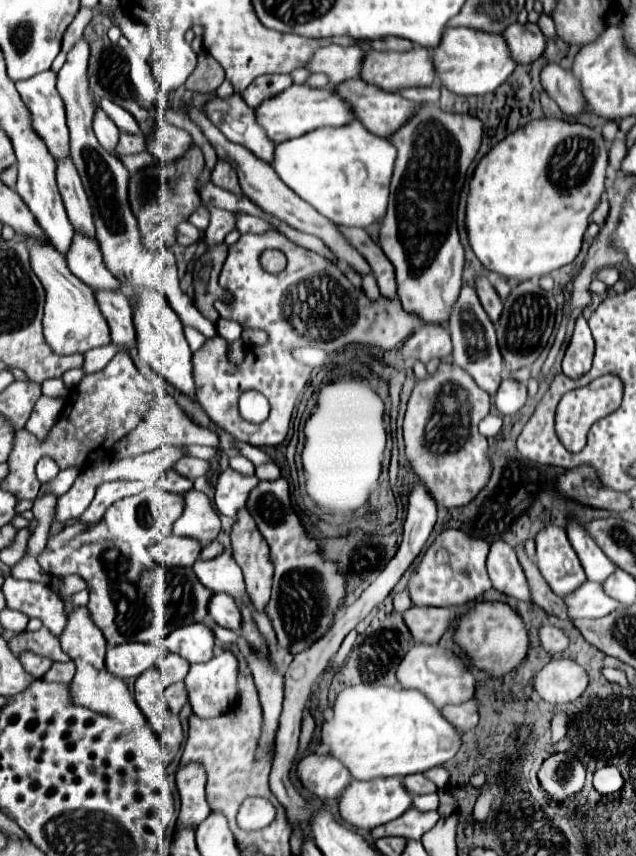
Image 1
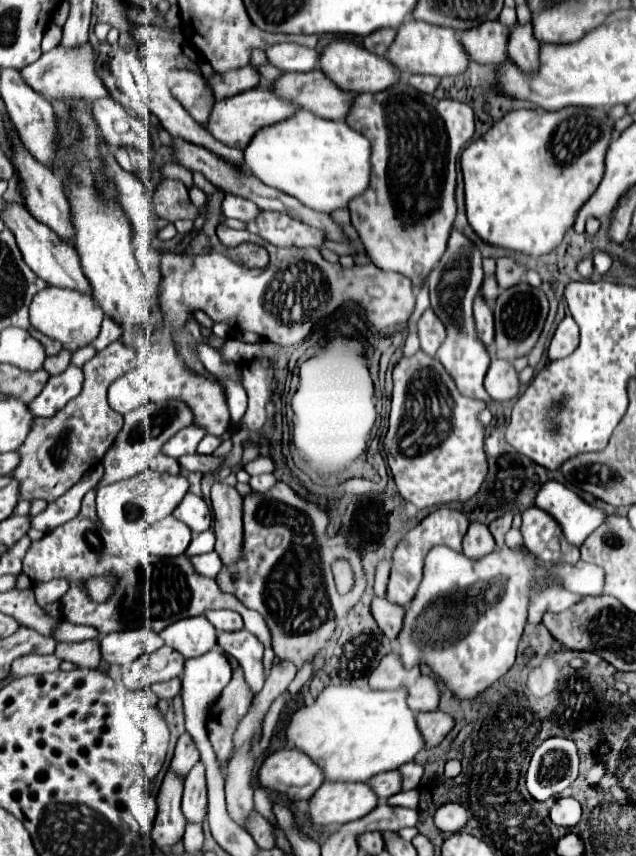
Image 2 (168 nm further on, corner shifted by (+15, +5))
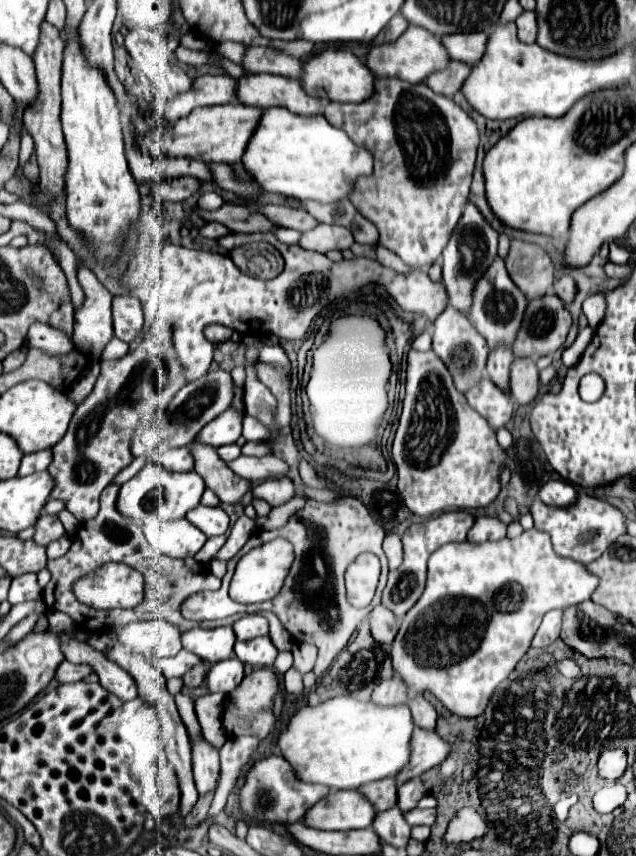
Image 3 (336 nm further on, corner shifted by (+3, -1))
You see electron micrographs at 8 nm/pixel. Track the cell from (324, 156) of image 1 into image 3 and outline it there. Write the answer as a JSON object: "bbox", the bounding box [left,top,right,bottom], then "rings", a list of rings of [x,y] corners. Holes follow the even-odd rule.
{"bbox":[240,106,372,202],"rings":[[[280,106],[262,112],[240,162],[262,190],[280,192],[296,200],[310,198],[316,202],[346,198],[356,176],[372,172],[372,154],[356,146],[340,128],[328,124],[322,114],[302,116]]]}

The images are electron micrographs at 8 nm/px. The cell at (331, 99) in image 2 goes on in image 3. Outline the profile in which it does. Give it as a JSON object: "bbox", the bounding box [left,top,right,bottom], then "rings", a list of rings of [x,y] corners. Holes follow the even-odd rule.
{"bbox":[236,74,320,114],"rings":[[[244,74],[242,78],[238,78],[236,96],[240,104],[260,108],[282,106],[296,114],[320,112],[320,100],[308,96],[304,88],[300,88],[300,80],[288,80],[284,76]]]}

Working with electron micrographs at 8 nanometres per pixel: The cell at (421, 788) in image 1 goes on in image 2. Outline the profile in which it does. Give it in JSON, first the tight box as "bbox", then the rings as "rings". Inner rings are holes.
{"bbox":[370,770,402,800],"rings":[[[398,770],[376,774],[376,778],[370,778],[370,786],[376,790],[380,800],[388,800],[402,790],[402,774]]]}

